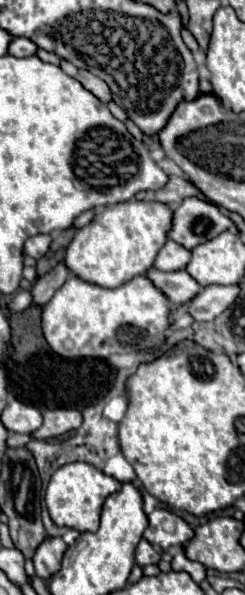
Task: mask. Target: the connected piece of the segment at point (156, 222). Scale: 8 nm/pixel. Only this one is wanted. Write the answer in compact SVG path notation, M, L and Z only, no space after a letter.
M126 200L100 208L92 222L74 234L66 248L64 264L74 276L90 284L98 284L102 288L118 288L134 276L144 274L154 264L158 250L168 238L170 220L172 210L160 202Z

